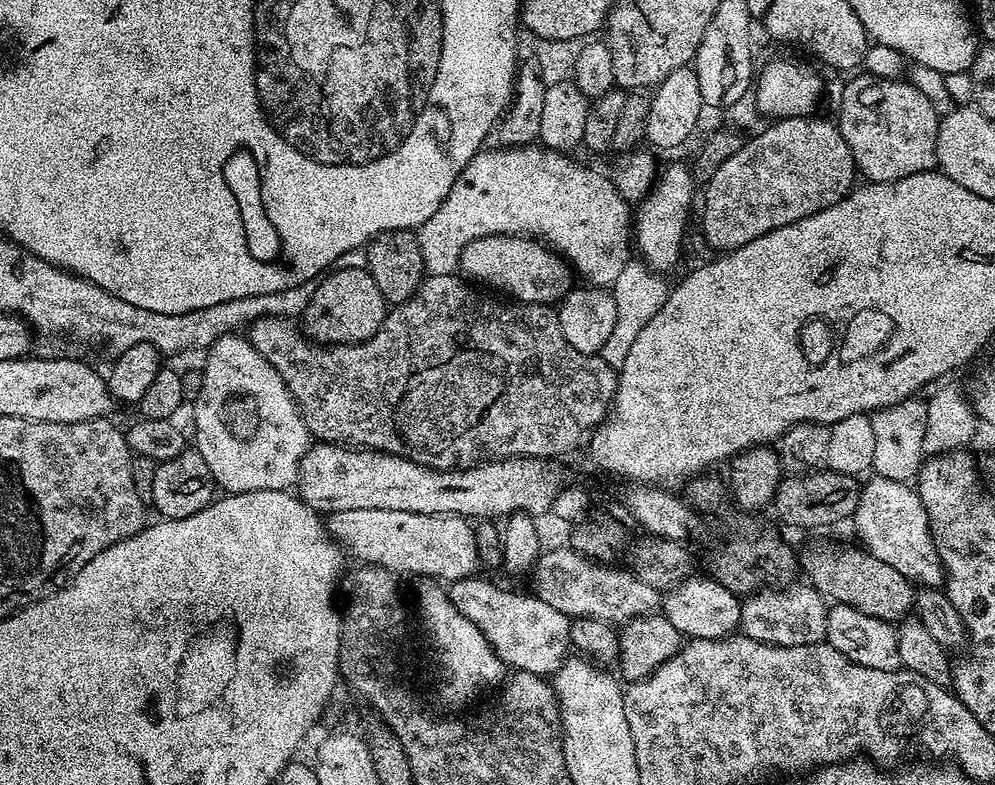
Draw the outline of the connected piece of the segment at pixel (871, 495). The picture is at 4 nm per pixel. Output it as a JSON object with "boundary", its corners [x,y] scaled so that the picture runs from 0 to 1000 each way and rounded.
{"boundary":[[[881,605],[875,610],[867,613],[858,659],[860,678],[865,688],[863,692],[878,711],[890,716],[890,721],[898,721],[898,726],[903,726],[903,731],[912,739],[925,746],[944,750],[951,739],[949,720],[941,704],[933,670],[933,656],[925,633],[910,614],[898,614]]]}

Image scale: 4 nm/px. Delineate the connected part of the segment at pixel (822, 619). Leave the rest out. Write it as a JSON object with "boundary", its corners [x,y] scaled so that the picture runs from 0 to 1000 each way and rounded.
{"boundary":[[[797,743],[789,752],[770,749],[753,758],[744,773],[745,806],[755,815],[782,823],[825,819],[831,805],[832,772],[829,761],[815,745],[804,743]]]}

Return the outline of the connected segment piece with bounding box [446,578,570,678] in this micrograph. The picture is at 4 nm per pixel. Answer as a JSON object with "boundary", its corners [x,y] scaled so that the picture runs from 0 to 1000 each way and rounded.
{"boundary":[[[462,736],[448,753],[454,771],[462,778],[490,815],[490,822],[512,852],[536,856],[554,862],[567,845],[573,831],[573,787],[557,772],[549,772],[537,757],[526,759],[523,754],[510,754],[498,744],[478,736]]]}

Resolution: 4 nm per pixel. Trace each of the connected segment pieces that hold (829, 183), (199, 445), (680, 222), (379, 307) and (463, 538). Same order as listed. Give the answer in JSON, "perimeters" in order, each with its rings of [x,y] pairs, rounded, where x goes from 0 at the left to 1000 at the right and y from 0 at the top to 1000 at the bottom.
{"perimeters":[[[[789,148],[781,152],[772,164],[769,162],[759,169],[755,176],[749,177],[748,185],[738,192],[730,206],[726,206],[720,215],[714,232],[706,239],[708,247],[708,276],[704,280],[704,290],[708,294],[708,306],[716,316],[721,316],[721,322],[738,321],[750,313],[750,308],[758,308],[758,303],[766,303],[766,298],[774,298],[774,293],[782,293],[782,288],[794,288],[794,283],[802,283],[830,262],[840,260],[856,243],[862,229],[862,215],[858,206],[858,196],[854,196],[854,186],[850,186],[850,176],[846,176],[843,162],[832,153],[820,153],[816,148]]],[[[226,425],[219,429],[212,443],[208,445],[209,454],[203,462],[202,499],[195,510],[197,516],[197,566],[196,575],[203,578],[203,583],[207,589],[207,594],[211,594],[211,604],[217,610],[218,618],[226,628],[236,629],[238,627],[258,627],[259,624],[279,624],[280,627],[292,623],[298,615],[302,604],[302,585],[307,581],[312,569],[312,552],[306,530],[302,525],[302,518],[297,515],[297,508],[293,506],[293,498],[287,492],[287,487],[279,476],[279,471],[275,471],[275,466],[271,466],[271,461],[267,461],[267,456],[263,456],[263,451],[257,442],[252,438],[244,427]]],[[[679,206],[668,218],[667,215],[664,218],[660,233],[649,251],[642,256],[640,270],[638,266],[635,280],[638,315],[640,311],[648,336],[661,349],[671,348],[670,345],[683,331],[691,265],[695,257],[697,243],[699,243],[699,236],[696,218],[692,213],[690,215],[685,208]]],[[[365,340],[341,341],[331,345],[317,363],[319,367],[314,377],[312,372],[304,394],[306,427],[311,434],[327,441],[363,438],[365,433],[371,433],[382,419],[388,401],[386,376],[384,369],[380,369],[380,359],[376,359],[375,353]]],[[[369,647],[368,650],[344,650],[337,654],[333,661],[332,678],[338,682],[338,688],[346,698],[351,698],[360,715],[367,720],[382,720],[401,731],[423,729],[426,736],[438,736],[442,724],[454,729],[463,724],[463,730],[474,731],[477,724],[483,722],[481,698],[478,694],[476,673],[467,659],[453,655],[429,657],[419,652],[405,652],[404,650],[384,650],[383,647]]]]}

